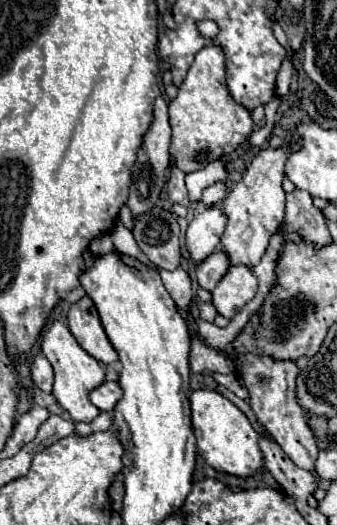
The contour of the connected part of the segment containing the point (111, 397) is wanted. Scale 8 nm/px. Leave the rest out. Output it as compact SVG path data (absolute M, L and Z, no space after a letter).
M105 381L103 385L99 385L97 389L93 389L93 391L89 393L89 401L91 401L99 411L111 411L111 409L117 405L117 401L121 399L121 395L123 395L123 391L121 391L121 387L119 387L117 383Z

